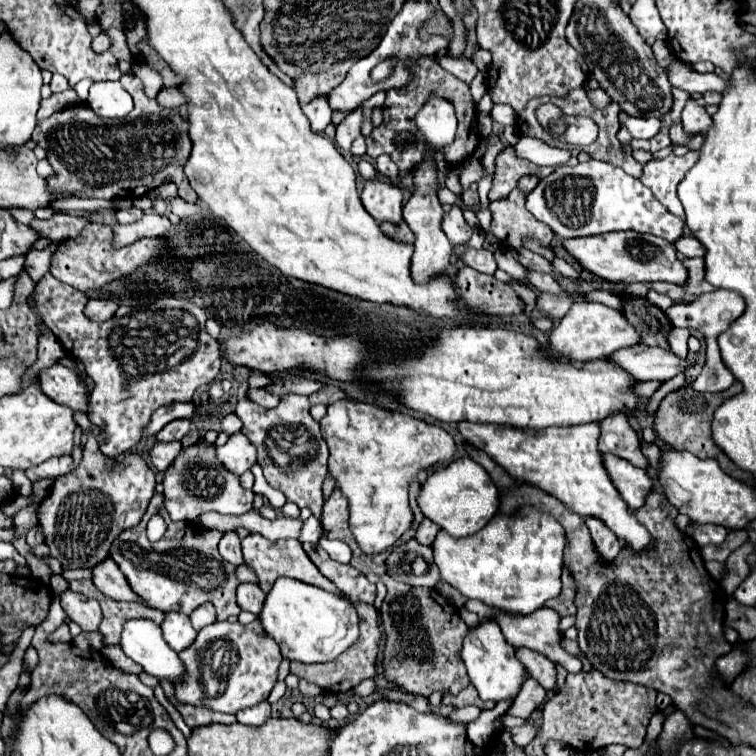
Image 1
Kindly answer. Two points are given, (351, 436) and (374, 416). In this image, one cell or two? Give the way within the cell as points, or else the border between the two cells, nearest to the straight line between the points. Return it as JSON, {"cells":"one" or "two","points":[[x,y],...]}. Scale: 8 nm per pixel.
{"cells":"one","points":[[351,437]]}

